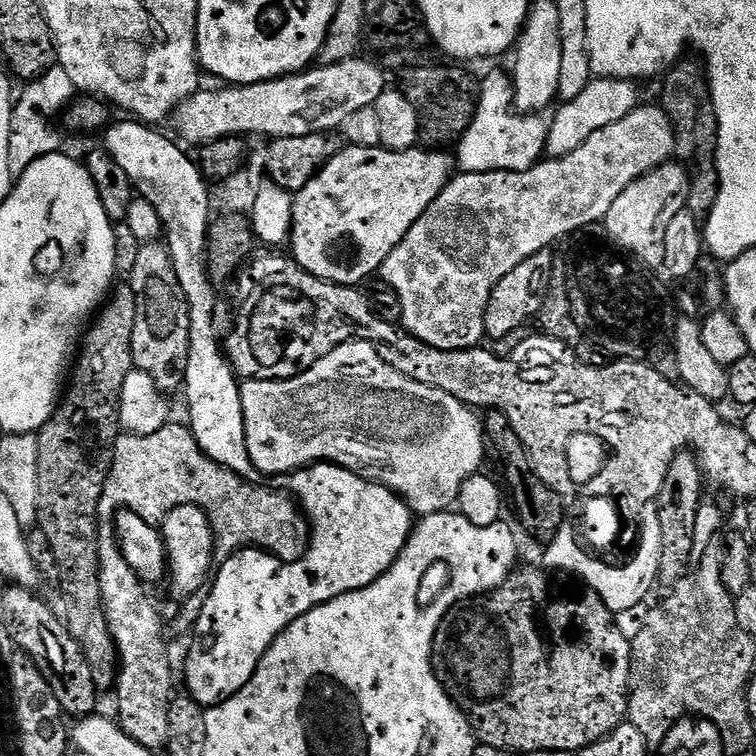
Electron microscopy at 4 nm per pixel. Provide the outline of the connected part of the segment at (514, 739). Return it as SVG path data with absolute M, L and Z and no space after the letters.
M524 568L513 571L503 584L497 584L491 592L477 594L471 598L465 599L464 604L460 604L457 608L447 609L443 613L446 617L446 624L441 624L444 630L446 626L456 626L456 630L452 632L442 632L442 630L434 630L438 633L438 638L432 638L432 669L438 678L441 689L448 694L466 694L466 688L470 688L472 696L478 702L496 702L500 704L498 708L498 726L494 730L490 730L489 748L503 748L505 753L512 752L528 752L534 754L538 750L562 750L566 754L578 754L586 746L590 746L594 742L598 742L602 738L606 738L610 733L625 723L628 715L628 690L630 687L630 674L632 673L632 645L629 640L622 636L622 631L616 625L616 617L614 613L606 606L606 602L602 602L602 598L598 593L591 590L585 591L583 600L564 600L561 604L552 604L545 614L544 620L548 623L548 632L552 635L552 649L549 650L544 645L544 636L540 633L540 624L536 621L536 615L540 612L540 607L544 604L544 599L548 596L548 580L536 568Z

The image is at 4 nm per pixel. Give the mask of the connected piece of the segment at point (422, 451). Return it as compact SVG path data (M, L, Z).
M351 340L348 344L338 346L326 354L310 370L299 372L292 380L245 380L240 386L242 398L242 418L246 430L246 446L250 454L250 462L255 466L257 473L268 476L284 476L299 472L302 468L309 468L317 462L336 464L340 468L350 470L358 474L363 480L369 480L375 484L386 486L396 496L399 496L417 517L423 518L435 512L447 512L459 501L462 486L471 476L481 471L480 463L484 460L484 448L486 449L486 437L481 417L469 405L462 403L458 398L446 394L437 388L422 386L422 382L414 382L406 378L406 374L398 374L378 354L378 350L370 342L365 340Z

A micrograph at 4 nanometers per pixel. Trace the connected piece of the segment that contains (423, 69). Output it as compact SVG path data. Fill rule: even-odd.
M420 64L417 68L408 68L400 76L398 91L404 95L406 102L414 106L414 114L418 114L420 123L420 140L428 146L449 146L463 141L466 130L476 113L476 102L478 99L478 84L468 72L463 72L463 67L452 66L447 68L444 64Z

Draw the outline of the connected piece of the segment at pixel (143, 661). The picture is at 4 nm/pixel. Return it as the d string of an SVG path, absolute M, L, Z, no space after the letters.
M115 525L103 527L99 553L98 582L102 606L112 641L116 644L115 655L120 656L115 715L120 728L130 739L156 754L168 743L168 705L174 699L172 660L168 657L168 644L164 641L166 620L160 617L155 602L148 597L149 589L145 581L137 578L130 562L126 562L116 537Z

